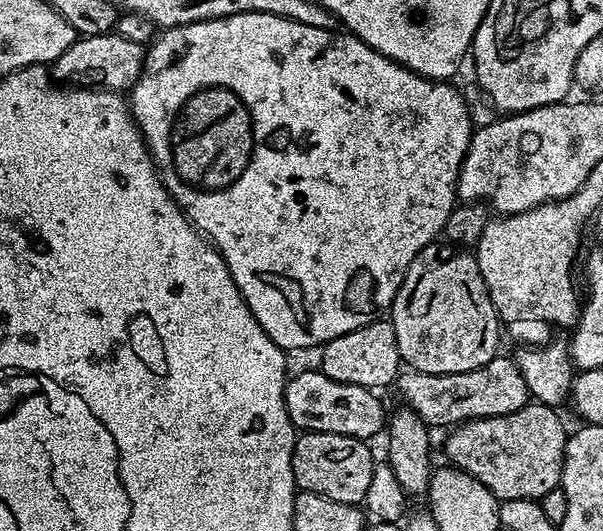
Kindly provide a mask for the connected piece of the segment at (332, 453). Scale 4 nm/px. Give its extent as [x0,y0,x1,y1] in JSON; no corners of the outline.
[293,431,377,504]

